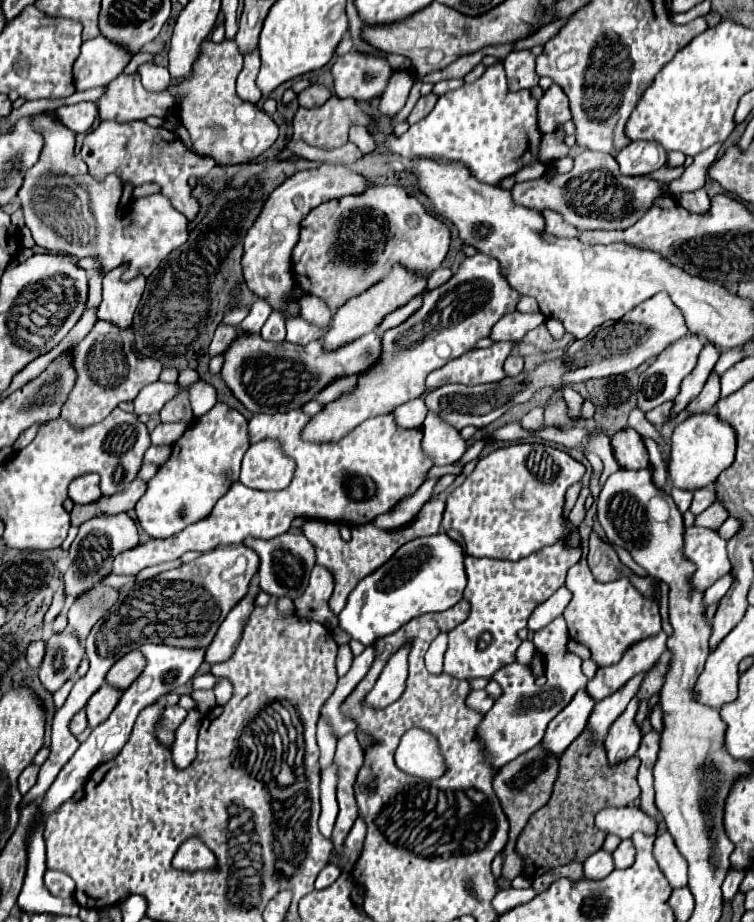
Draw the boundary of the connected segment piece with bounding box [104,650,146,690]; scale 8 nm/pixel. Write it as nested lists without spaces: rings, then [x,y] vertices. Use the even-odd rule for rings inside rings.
[[[132,650],[128,652],[126,656],[122,656],[106,674],[106,684],[108,686],[114,686],[118,690],[126,690],[134,678],[138,678],[138,674],[142,672],[144,668],[144,656],[138,652],[138,650]]]

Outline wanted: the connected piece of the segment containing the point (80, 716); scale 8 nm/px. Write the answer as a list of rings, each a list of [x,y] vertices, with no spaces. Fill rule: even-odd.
[[[80,710],[74,718],[72,718],[72,722],[70,722],[70,732],[74,734],[74,736],[78,736],[80,732],[84,732],[86,730],[86,712],[84,710]]]

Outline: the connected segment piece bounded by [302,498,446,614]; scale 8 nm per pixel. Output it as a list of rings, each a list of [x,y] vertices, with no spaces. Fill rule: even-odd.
[[[432,498],[430,502],[426,502],[426,506],[422,506],[422,510],[416,514],[416,518],[412,522],[408,522],[406,526],[402,526],[398,530],[378,530],[374,524],[368,522],[368,524],[362,524],[362,526],[354,526],[352,528],[352,538],[348,542],[342,540],[336,524],[328,524],[328,522],[320,522],[320,520],[304,524],[302,532],[316,548],[316,564],[326,566],[334,576],[334,592],[332,592],[332,598],[330,598],[330,610],[334,614],[340,614],[346,606],[348,592],[354,590],[354,586],[358,586],[358,582],[366,574],[372,574],[376,570],[376,566],[382,566],[384,562],[388,562],[388,558],[394,556],[394,552],[400,546],[404,546],[406,542],[410,542],[418,536],[430,536],[430,534],[440,532],[440,522],[442,522],[444,508],[446,508],[444,498]]]

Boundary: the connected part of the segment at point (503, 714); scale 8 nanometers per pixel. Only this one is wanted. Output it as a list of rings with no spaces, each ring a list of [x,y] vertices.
[[[562,616],[552,620],[546,628],[534,632],[532,642],[538,650],[544,652],[548,678],[544,686],[536,686],[534,678],[518,662],[512,662],[512,666],[504,666],[492,678],[500,684],[502,696],[496,698],[494,706],[482,716],[482,722],[478,726],[478,742],[482,748],[482,756],[492,770],[502,768],[506,762],[518,758],[520,754],[540,744],[548,722],[570,702],[570,698],[574,698],[578,690],[584,690],[588,684],[588,678],[580,670],[582,660],[566,648],[568,629]]]

